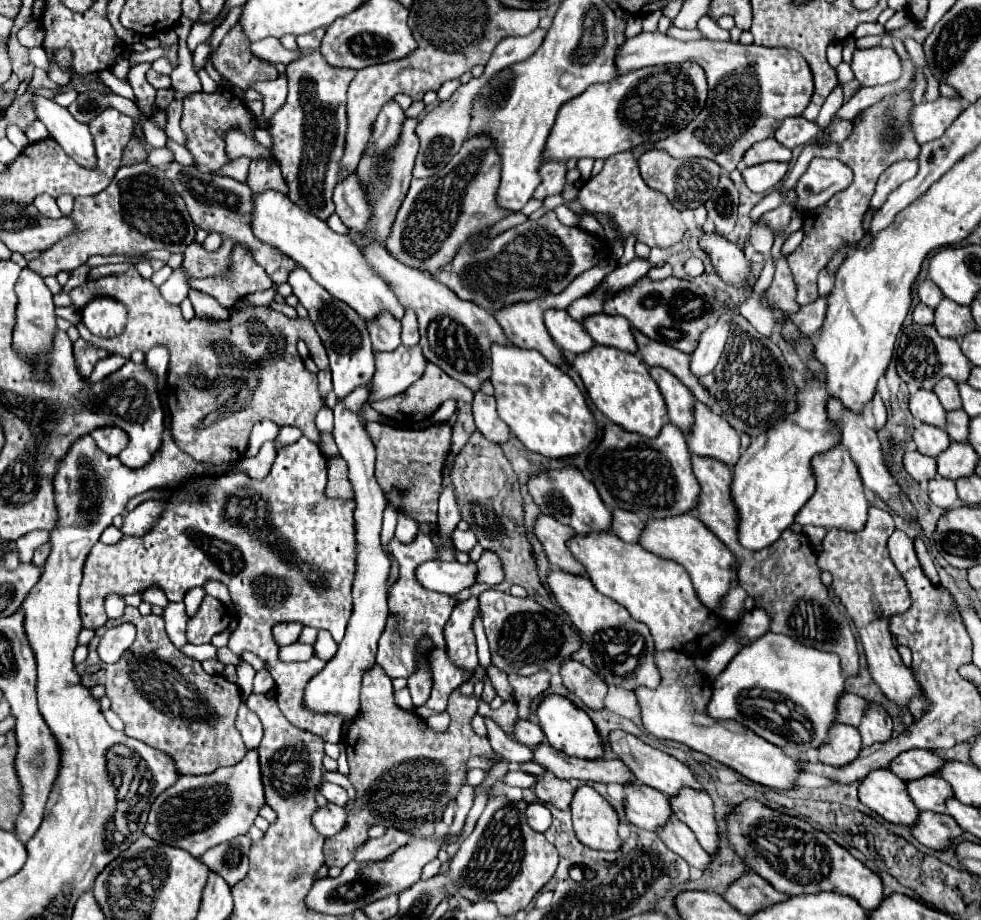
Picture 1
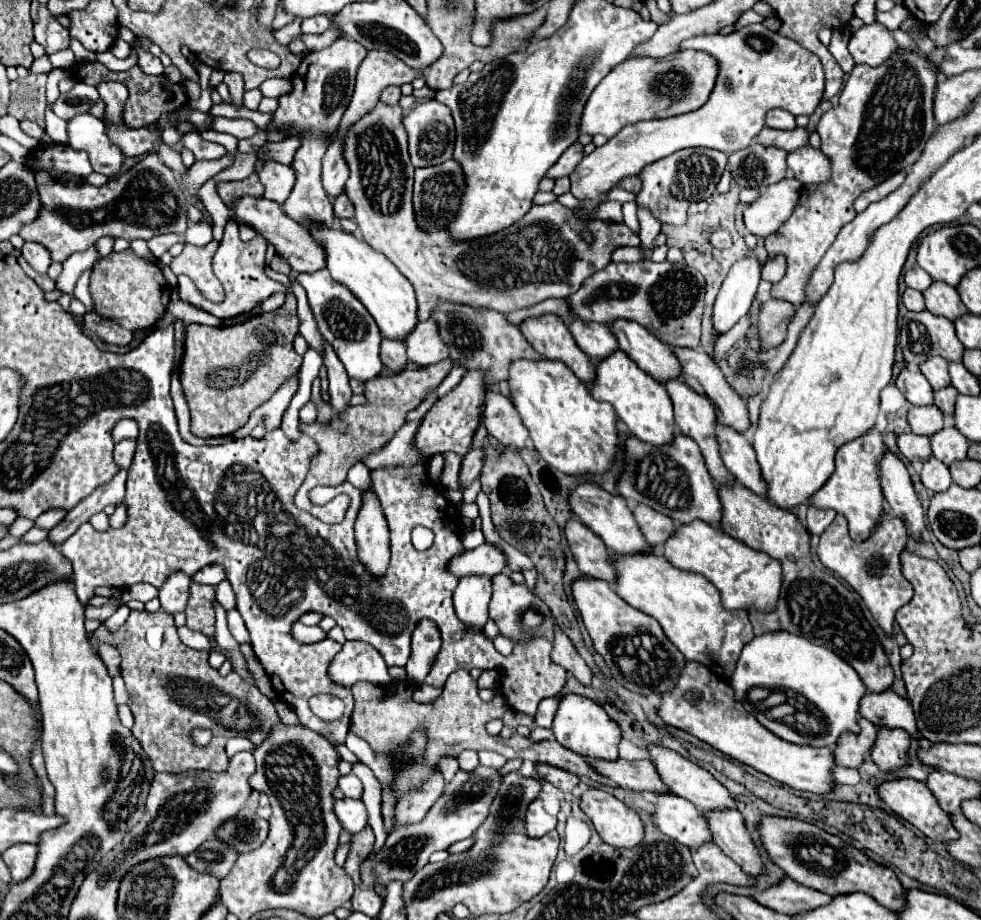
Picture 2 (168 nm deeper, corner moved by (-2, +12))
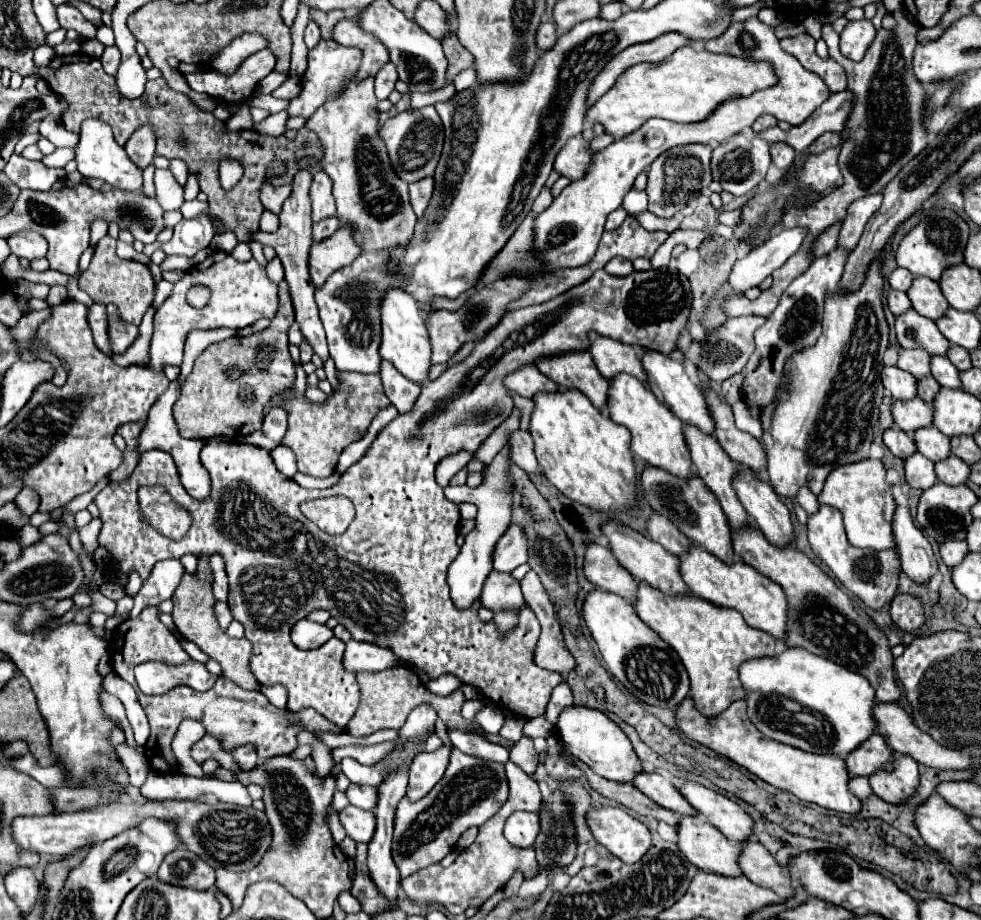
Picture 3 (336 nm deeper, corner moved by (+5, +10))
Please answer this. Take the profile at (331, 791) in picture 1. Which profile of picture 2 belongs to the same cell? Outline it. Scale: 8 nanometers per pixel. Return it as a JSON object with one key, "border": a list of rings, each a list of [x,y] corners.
{"border":[[[355,774],[341,776],[341,778],[339,778],[339,788],[343,790],[343,794],[345,794],[347,798],[359,800],[359,798],[363,796],[363,784],[361,784],[361,780],[359,780]]]}

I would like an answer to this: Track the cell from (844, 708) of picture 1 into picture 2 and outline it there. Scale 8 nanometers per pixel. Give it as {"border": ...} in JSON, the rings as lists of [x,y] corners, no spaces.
{"border":[[[887,690],[883,694],[869,692],[861,700],[861,716],[871,720],[875,726],[883,728],[901,728],[911,738],[923,740],[923,736],[917,730],[913,708],[909,700],[897,696],[893,690]]]}

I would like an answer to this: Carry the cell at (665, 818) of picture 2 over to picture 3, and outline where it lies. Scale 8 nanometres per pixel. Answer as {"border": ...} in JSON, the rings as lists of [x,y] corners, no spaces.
{"border":[[[688,814],[680,818],[680,826],[676,828],[678,834],[678,846],[680,852],[698,868],[708,870],[708,872],[716,872],[716,874],[724,874],[724,876],[740,876],[740,868],[738,868],[738,854],[740,854],[740,846],[736,842],[730,842],[720,830],[716,830],[706,818],[700,818],[700,814]]]}

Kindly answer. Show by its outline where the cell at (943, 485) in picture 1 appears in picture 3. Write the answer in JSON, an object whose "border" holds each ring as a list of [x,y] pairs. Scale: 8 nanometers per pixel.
{"border":[[[916,452],[904,460],[904,470],[906,470],[906,482],[918,490],[926,490],[926,488],[934,486],[938,480],[934,462],[924,458],[920,452]]]}

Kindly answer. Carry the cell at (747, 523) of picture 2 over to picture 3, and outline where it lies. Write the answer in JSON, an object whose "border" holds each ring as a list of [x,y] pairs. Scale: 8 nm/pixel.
{"border":[[[752,522],[732,530],[732,548],[744,562],[782,586],[788,598],[788,646],[800,646],[816,656],[824,656],[848,670],[864,674],[864,678],[872,682],[878,702],[896,702],[900,698],[892,670],[892,654],[884,632],[866,616],[862,608],[858,612],[854,600],[838,588],[834,580],[826,576],[802,550],[794,544],[776,546],[768,542],[768,538],[764,538]]]}

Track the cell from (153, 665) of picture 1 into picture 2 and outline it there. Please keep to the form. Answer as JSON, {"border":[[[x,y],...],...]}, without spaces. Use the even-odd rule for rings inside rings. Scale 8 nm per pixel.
{"border":[[[159,608],[157,612],[147,612],[147,610],[131,610],[127,622],[115,632],[109,634],[105,626],[95,630],[91,634],[91,644],[97,648],[99,642],[109,642],[113,644],[119,654],[121,654],[121,676],[133,692],[133,716],[135,716],[135,726],[133,726],[133,736],[139,740],[143,750],[153,762],[155,772],[169,772],[169,774],[181,774],[189,770],[209,770],[209,772],[223,772],[229,766],[227,754],[225,754],[225,744],[233,736],[247,736],[253,746],[259,746],[269,732],[281,722],[275,704],[271,698],[263,696],[255,686],[243,684],[243,678],[237,672],[227,674],[225,678],[219,676],[215,668],[209,666],[207,650],[193,650],[185,646],[179,636],[177,628],[173,622],[173,616]],[[195,728],[209,728],[213,732],[213,740],[205,748],[197,748],[189,740],[189,732]]]}

